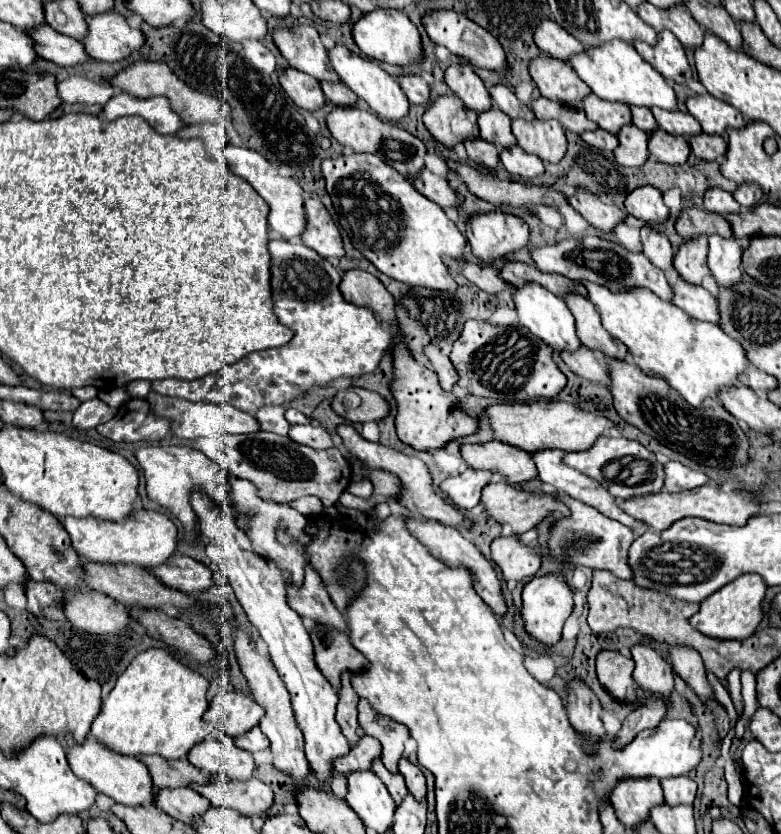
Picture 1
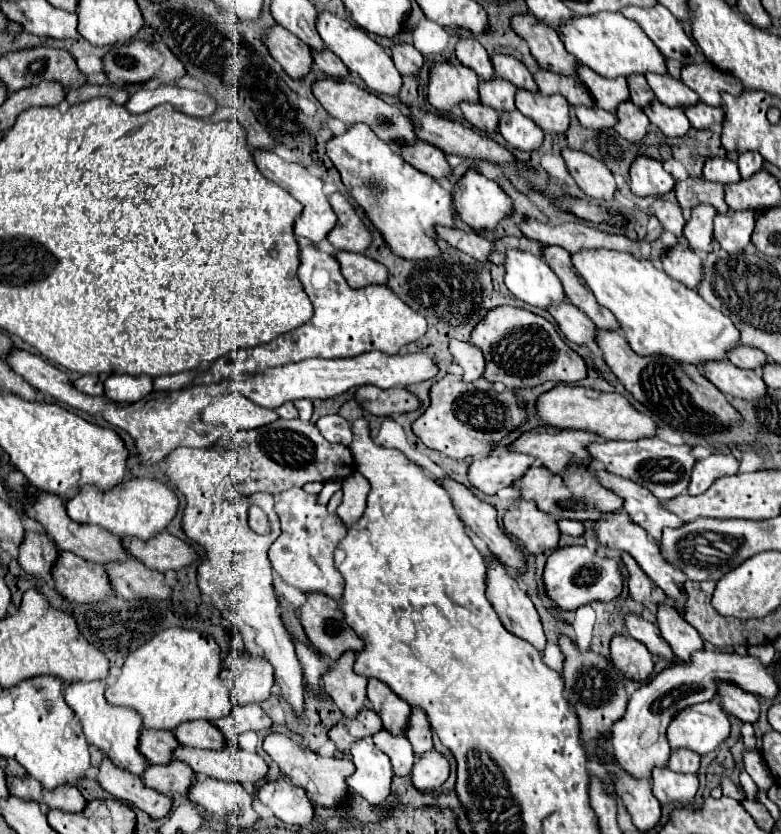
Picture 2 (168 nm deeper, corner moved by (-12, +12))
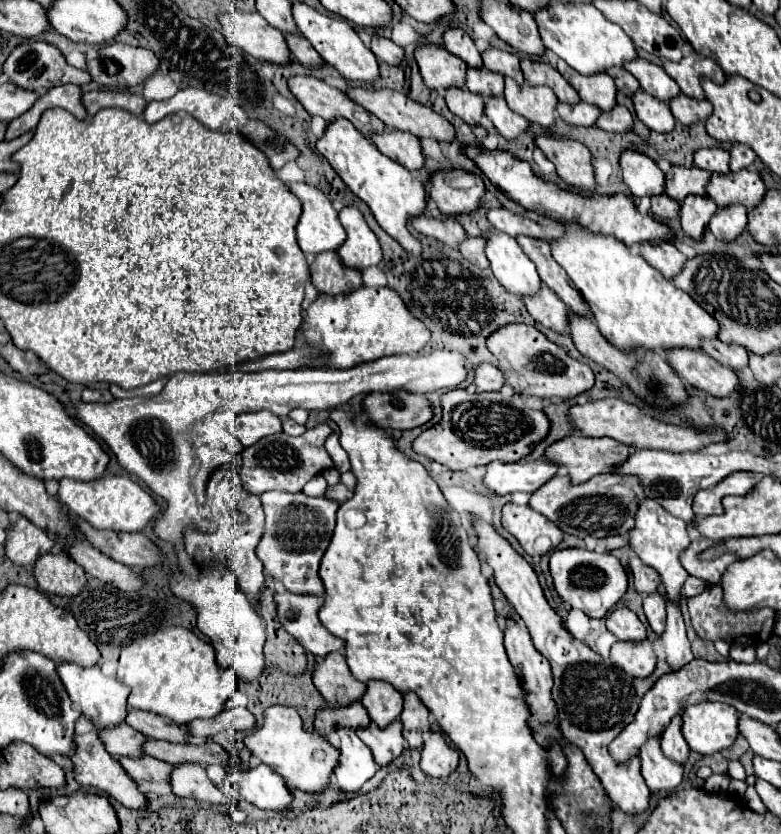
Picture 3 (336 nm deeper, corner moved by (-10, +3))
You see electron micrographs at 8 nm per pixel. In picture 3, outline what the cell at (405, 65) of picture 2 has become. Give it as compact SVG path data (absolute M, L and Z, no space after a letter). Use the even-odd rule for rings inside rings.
M372 35L370 51L376 55L376 59L380 59L388 65L398 65L404 59L402 47L398 47L394 41L390 41L386 37L380 37L380 35Z

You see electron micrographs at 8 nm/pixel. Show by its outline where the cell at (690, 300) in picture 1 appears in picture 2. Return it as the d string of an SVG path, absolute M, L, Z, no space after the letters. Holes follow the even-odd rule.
M680 246L670 248L664 256L662 256L662 264L664 264L664 272L682 282L684 286L696 290L702 282L702 258L692 252L690 248L682 250Z

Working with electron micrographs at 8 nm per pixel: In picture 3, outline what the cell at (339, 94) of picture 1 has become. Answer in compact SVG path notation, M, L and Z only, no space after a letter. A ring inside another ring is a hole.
M288 33L288 35L284 35L284 37L286 37L286 43L288 43L290 53L292 53L304 67L316 69L316 67L320 67L320 65L324 63L322 57L316 53L316 49L310 45L310 41L304 39L302 35L298 35L298 33Z

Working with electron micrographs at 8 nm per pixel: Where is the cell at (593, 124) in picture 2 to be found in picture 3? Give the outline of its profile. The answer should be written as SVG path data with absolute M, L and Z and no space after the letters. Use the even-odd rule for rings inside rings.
M560 103L556 105L556 113L566 121L566 123L572 123L572 125L594 125L594 121L598 119L600 115L600 109L590 105L590 103L576 103L576 105L566 105L566 103Z

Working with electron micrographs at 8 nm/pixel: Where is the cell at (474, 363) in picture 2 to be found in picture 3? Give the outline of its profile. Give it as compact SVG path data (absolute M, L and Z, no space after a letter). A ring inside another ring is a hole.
M482 363L476 369L476 387L478 391L500 391L504 387L504 375L494 365Z

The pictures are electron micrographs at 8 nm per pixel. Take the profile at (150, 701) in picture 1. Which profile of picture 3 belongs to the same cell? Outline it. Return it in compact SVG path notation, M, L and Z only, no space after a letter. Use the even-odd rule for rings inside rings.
M174 625L148 633L124 647L118 679L132 689L128 695L130 707L170 717L178 725L198 717L208 719L218 715L238 685L238 673L234 673L234 669L222 669L216 663L210 643L186 627Z

